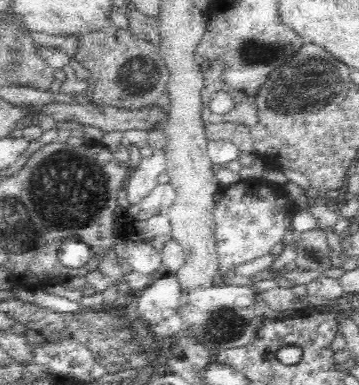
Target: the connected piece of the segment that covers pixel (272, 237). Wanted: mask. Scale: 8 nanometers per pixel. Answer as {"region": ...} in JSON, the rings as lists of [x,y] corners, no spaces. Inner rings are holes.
{"region":[[[263,179],[241,180],[222,189],[220,195],[213,220],[219,269],[223,272],[269,254],[284,234],[293,229],[292,201],[283,186]]]}

